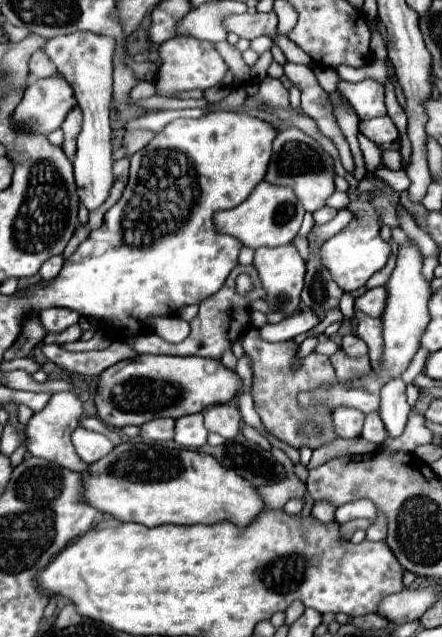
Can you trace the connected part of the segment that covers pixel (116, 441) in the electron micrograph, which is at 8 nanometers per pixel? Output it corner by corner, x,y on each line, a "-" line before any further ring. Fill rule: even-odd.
96,416
82,417
80,419
80,425
86,429
106,435
115,446
120,445
123,442
116,431
106,426
106,424

